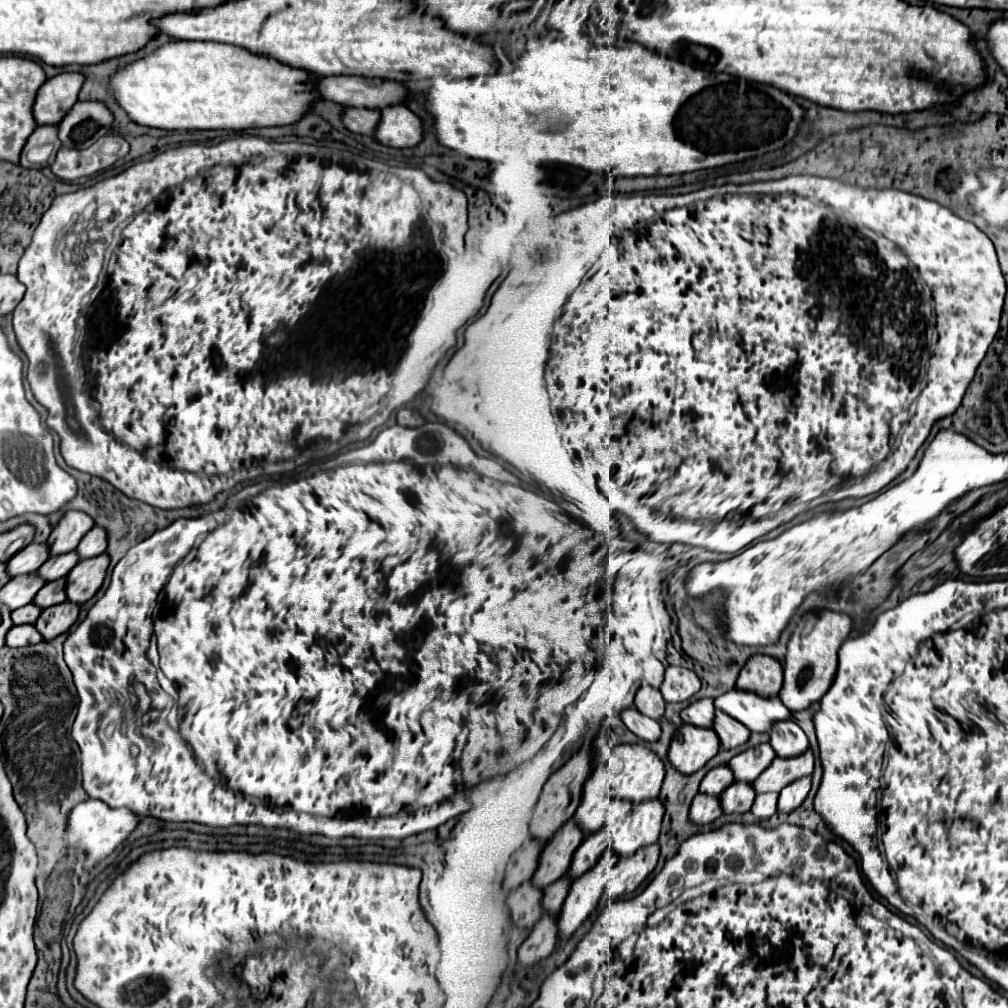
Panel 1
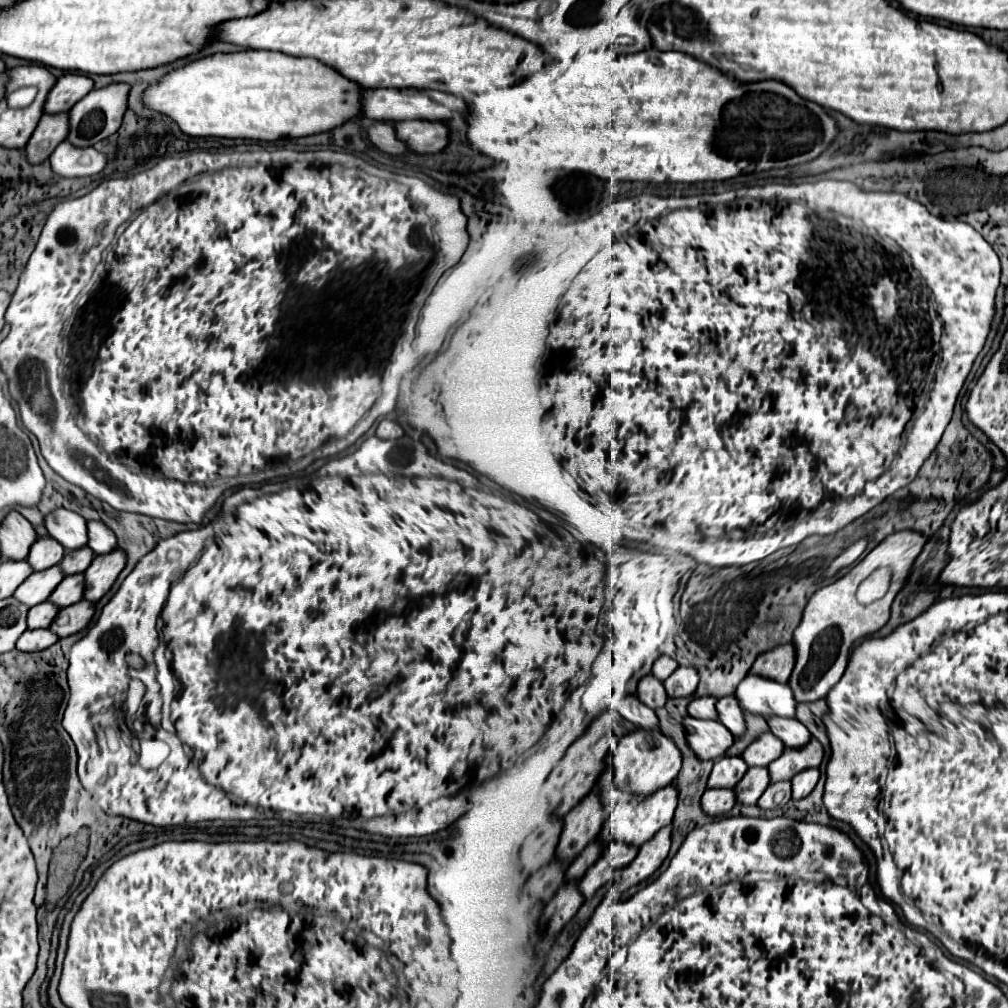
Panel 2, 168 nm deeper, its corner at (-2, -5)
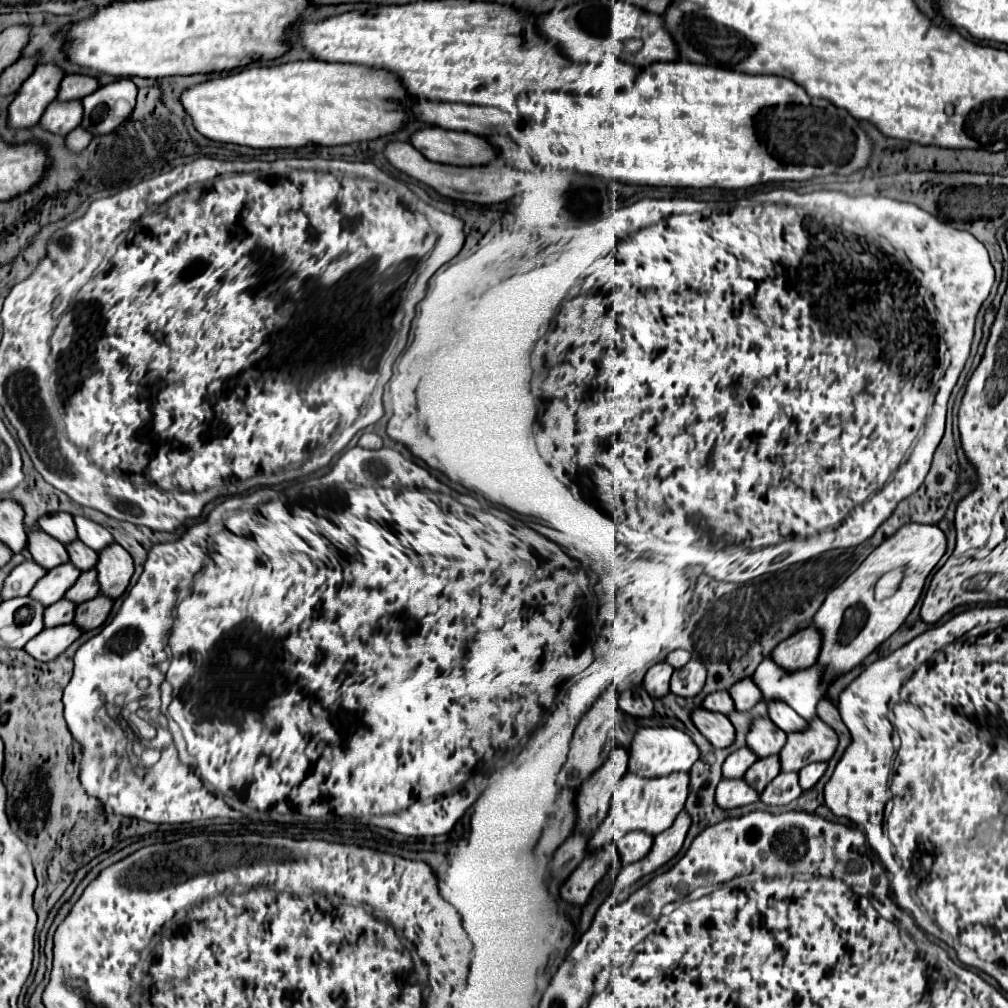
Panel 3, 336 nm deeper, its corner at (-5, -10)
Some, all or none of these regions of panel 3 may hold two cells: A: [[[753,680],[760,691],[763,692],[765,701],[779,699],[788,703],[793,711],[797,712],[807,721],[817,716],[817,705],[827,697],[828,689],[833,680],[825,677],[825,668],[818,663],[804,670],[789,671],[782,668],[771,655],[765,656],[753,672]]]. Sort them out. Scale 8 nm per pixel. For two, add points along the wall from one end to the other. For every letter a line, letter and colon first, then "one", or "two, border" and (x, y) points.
A: one

